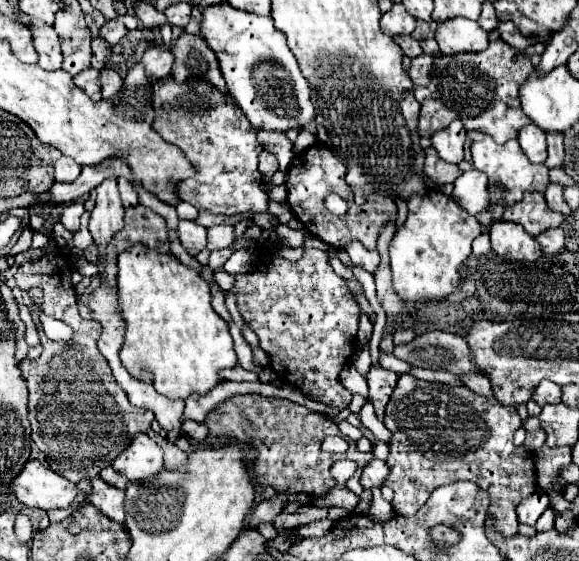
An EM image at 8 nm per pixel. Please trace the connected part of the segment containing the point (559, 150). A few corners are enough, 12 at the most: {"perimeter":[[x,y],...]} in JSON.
{"perimeter":[[547,135],[549,169],[563,163],[563,135]]}

